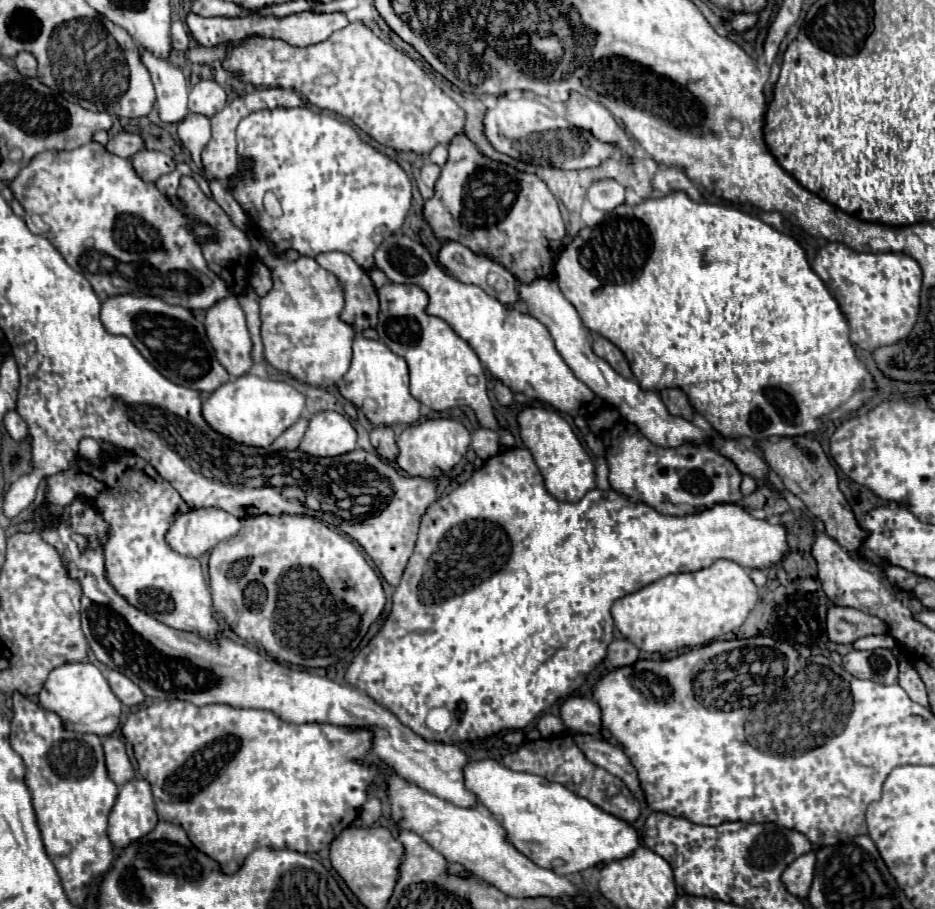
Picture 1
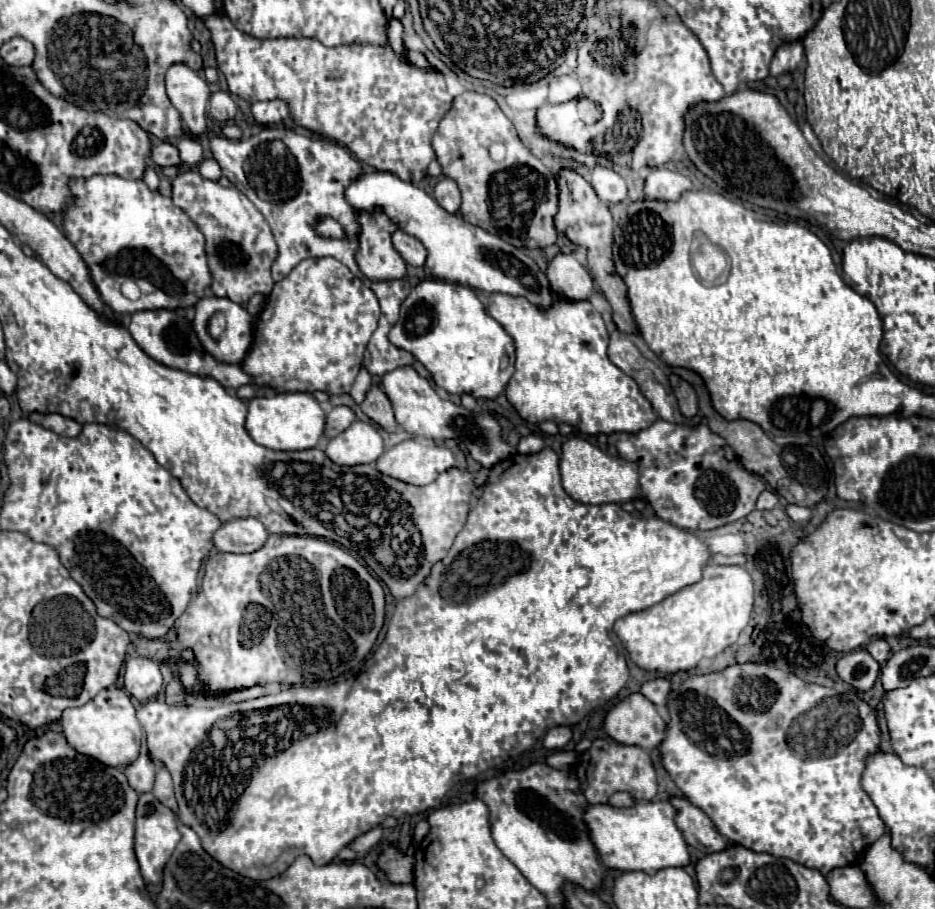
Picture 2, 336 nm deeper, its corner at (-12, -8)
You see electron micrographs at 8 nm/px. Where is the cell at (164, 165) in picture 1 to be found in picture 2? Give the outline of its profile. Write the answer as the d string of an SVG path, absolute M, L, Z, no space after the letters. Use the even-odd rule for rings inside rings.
M196 171L178 173L172 179L172 201L184 209L206 237L206 255L212 271L212 293L228 297L238 305L246 305L254 293L268 295L274 287L270 267L278 255L276 241L262 213L234 185L222 187L216 181L204 179Z

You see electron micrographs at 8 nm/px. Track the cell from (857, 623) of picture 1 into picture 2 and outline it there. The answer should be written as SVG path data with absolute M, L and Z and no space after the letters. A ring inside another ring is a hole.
M874 639L874 641L870 641L870 643L866 645L866 649L868 649L868 653L872 653L872 657L874 657L880 665L884 665L884 661L886 661L888 655L890 655L890 645L888 645L884 639Z

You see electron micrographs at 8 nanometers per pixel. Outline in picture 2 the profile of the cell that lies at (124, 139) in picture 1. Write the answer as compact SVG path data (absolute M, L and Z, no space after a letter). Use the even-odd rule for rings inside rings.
M158 143L152 147L150 151L152 161L158 167L168 167L168 165L180 165L180 157L178 157L178 149L170 143Z

